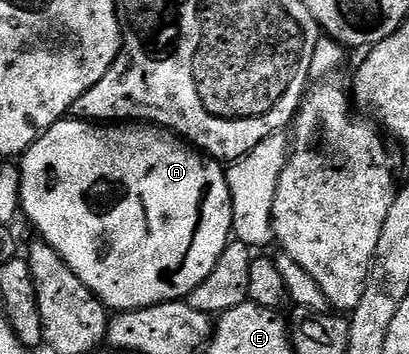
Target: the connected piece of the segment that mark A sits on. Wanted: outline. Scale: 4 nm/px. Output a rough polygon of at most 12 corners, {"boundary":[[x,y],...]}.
{"boundary":[[61,120],[23,217],[112,312],[179,302],[233,237],[225,167]]}

